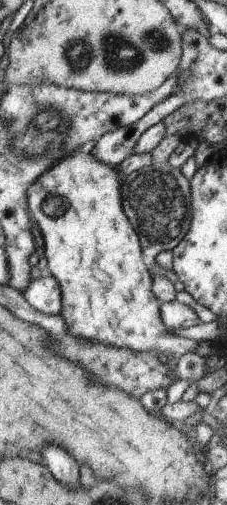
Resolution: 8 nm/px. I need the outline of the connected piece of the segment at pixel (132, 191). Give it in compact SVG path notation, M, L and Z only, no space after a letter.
M153 163L121 177L119 184L121 207L133 231L135 231L139 238L142 256L148 264L153 261L157 253L167 251L167 249L172 250L181 241L181 238L185 237L185 233L189 231L191 211L190 194L185 185L187 181L179 169L173 169L173 167L166 164L157 166Z

